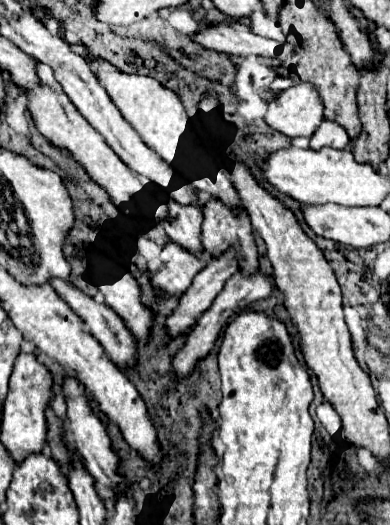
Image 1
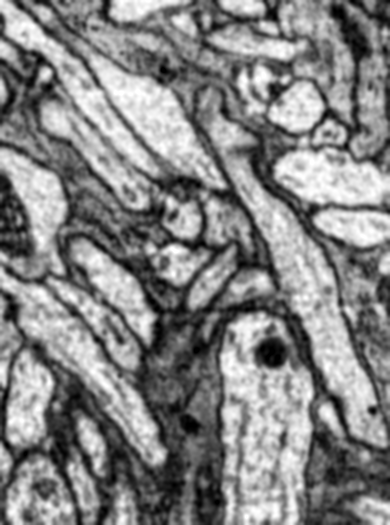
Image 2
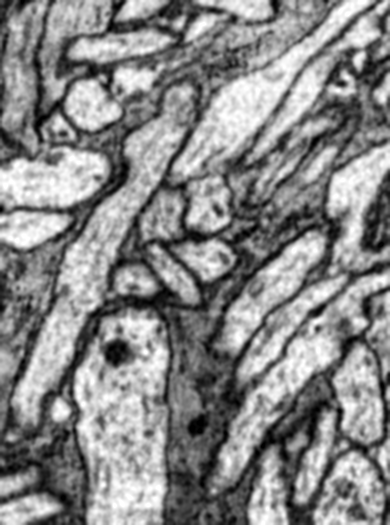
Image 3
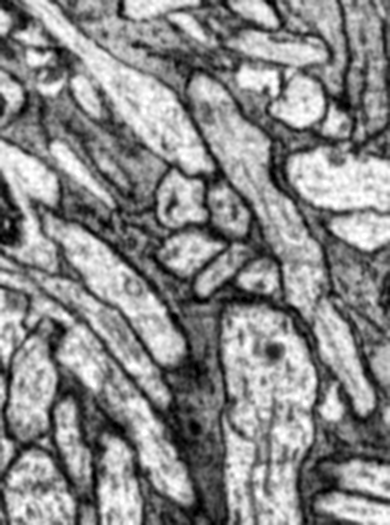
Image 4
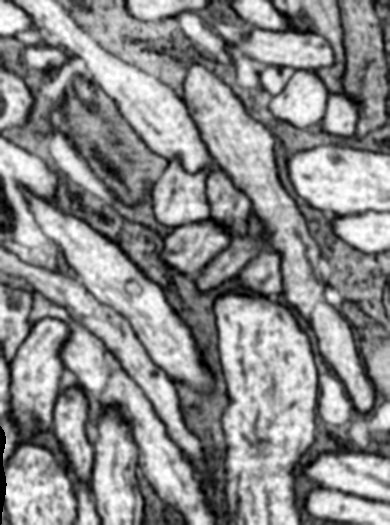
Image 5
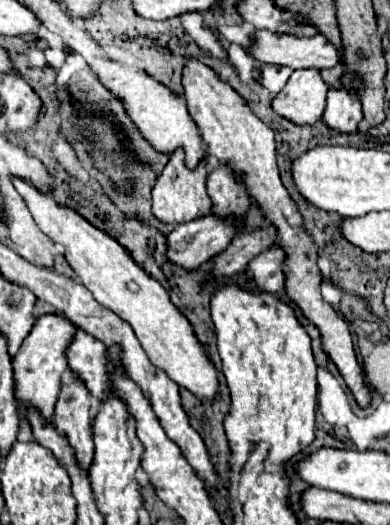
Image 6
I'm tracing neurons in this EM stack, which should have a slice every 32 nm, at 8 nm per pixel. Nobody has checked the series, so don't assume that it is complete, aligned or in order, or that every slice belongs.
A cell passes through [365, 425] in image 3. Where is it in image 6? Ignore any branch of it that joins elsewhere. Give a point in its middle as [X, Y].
[40, 363]

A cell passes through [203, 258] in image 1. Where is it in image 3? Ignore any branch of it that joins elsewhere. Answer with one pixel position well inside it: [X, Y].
[208, 259]

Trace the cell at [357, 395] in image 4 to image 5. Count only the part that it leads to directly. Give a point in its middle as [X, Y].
[244, 148]

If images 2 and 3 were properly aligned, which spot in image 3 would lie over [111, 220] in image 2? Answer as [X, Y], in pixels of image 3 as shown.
[278, 220]

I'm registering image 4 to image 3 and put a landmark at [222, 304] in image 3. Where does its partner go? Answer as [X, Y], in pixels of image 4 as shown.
[167, 304]

